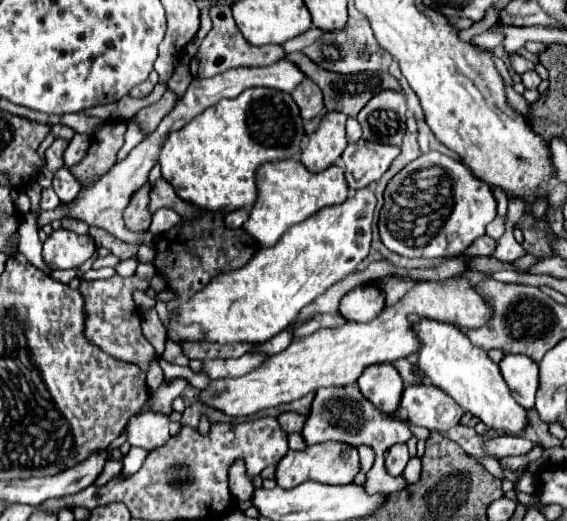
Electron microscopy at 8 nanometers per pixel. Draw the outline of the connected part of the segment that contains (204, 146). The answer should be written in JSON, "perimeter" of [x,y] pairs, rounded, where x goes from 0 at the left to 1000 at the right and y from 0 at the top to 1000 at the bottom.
{"perimeter":[[[441,167],[413,190],[392,190],[377,205],[367,205],[346,221],[332,240],[300,255],[282,286],[286,340],[307,359],[310,374],[332,390],[342,390],[370,405],[416,405],[444,393],[455,378],[448,332],[462,313],[487,305],[515,305],[533,290],[533,267],[540,263],[536,236],[519,190],[490,171]]]}

